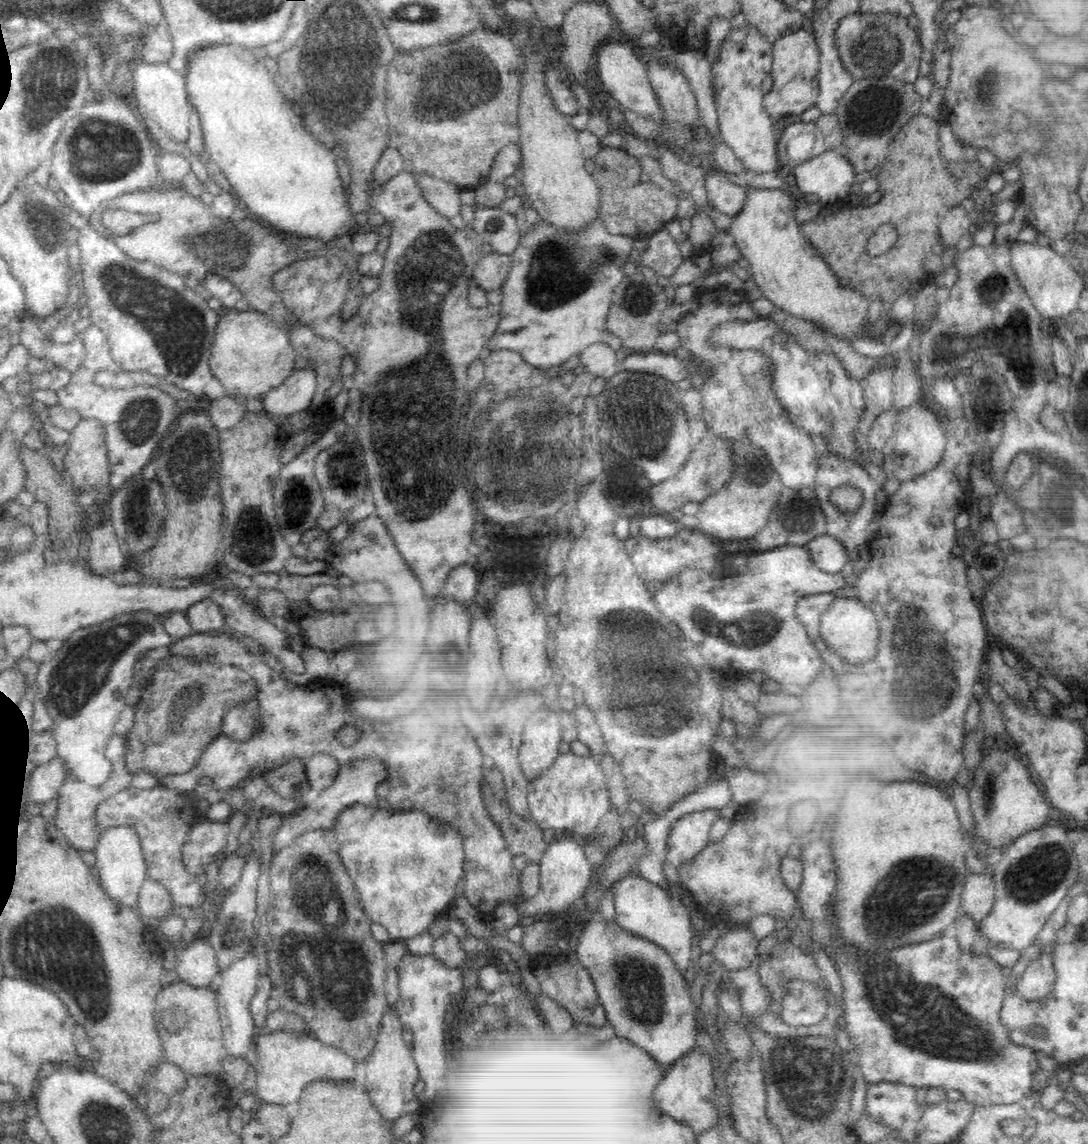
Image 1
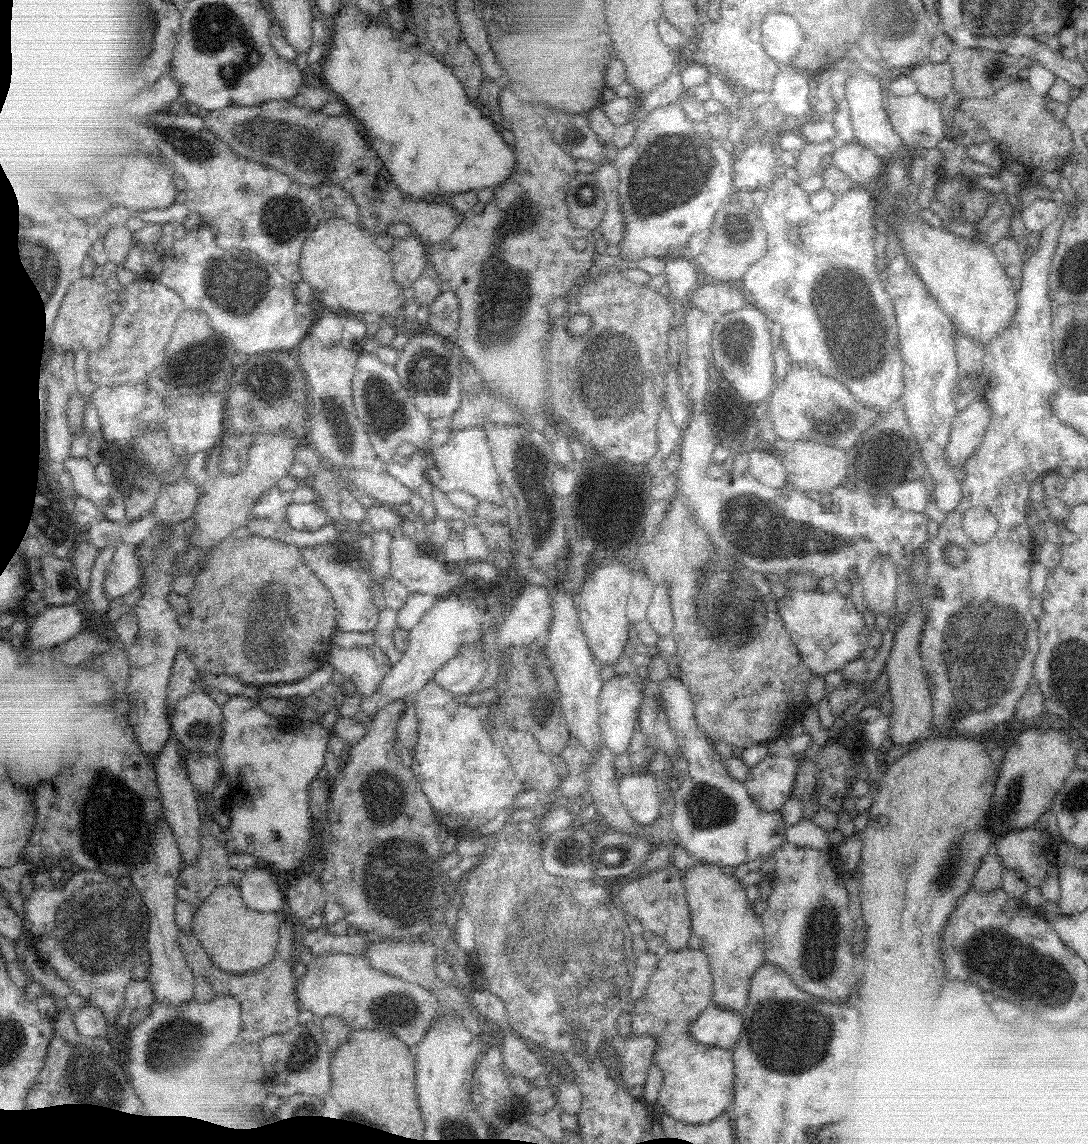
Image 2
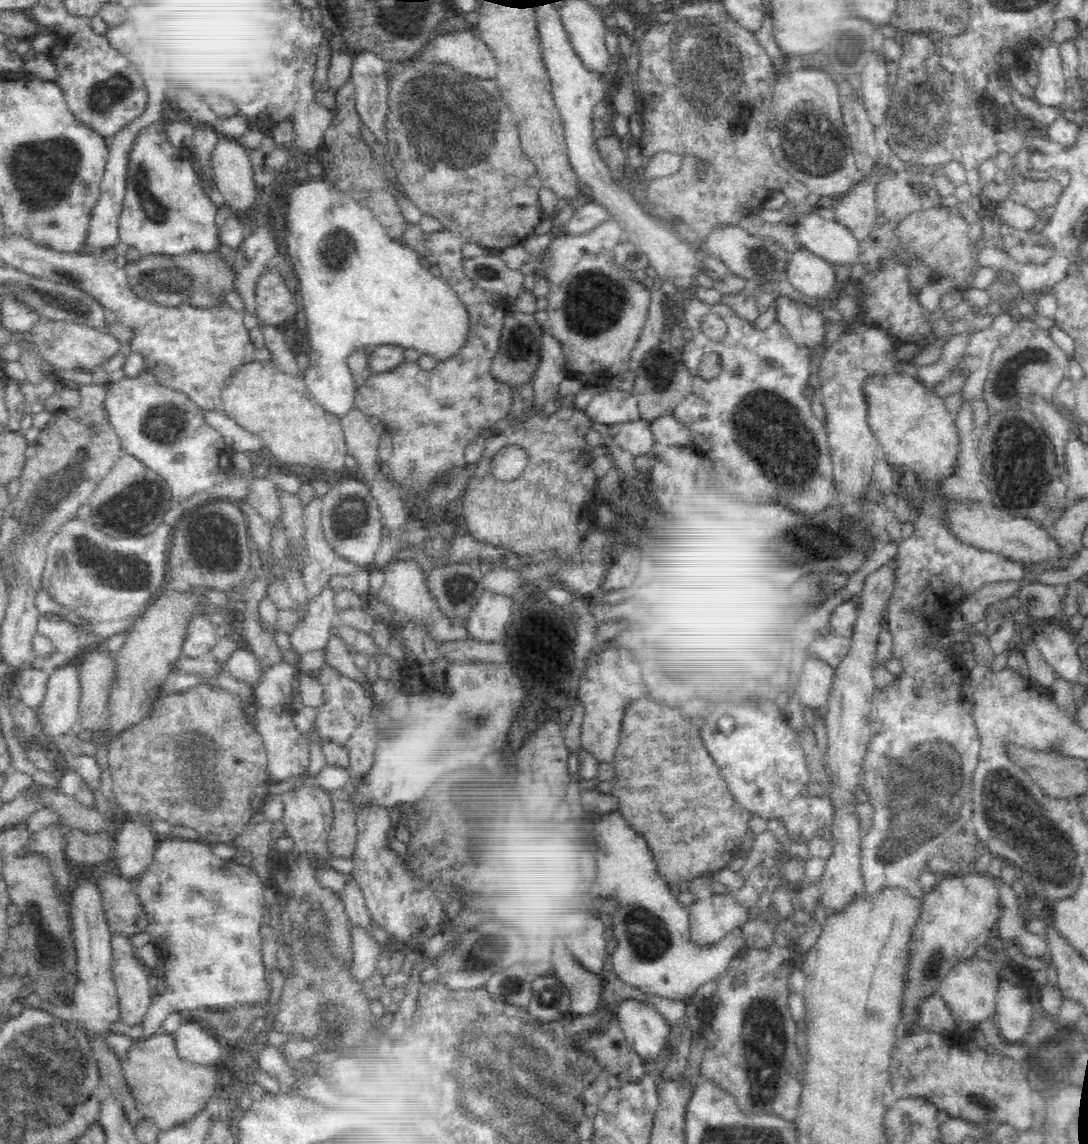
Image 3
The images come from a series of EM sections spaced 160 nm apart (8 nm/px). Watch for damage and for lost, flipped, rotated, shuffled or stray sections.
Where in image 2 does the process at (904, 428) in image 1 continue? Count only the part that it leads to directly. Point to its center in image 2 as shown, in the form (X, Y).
(969, 427)

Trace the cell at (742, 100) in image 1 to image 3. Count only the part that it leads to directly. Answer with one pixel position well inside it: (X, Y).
(810, 275)

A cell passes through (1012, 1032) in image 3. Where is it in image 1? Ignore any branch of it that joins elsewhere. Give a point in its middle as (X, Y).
(1039, 980)

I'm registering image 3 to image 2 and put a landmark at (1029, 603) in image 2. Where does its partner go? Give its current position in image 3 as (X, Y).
(964, 731)

